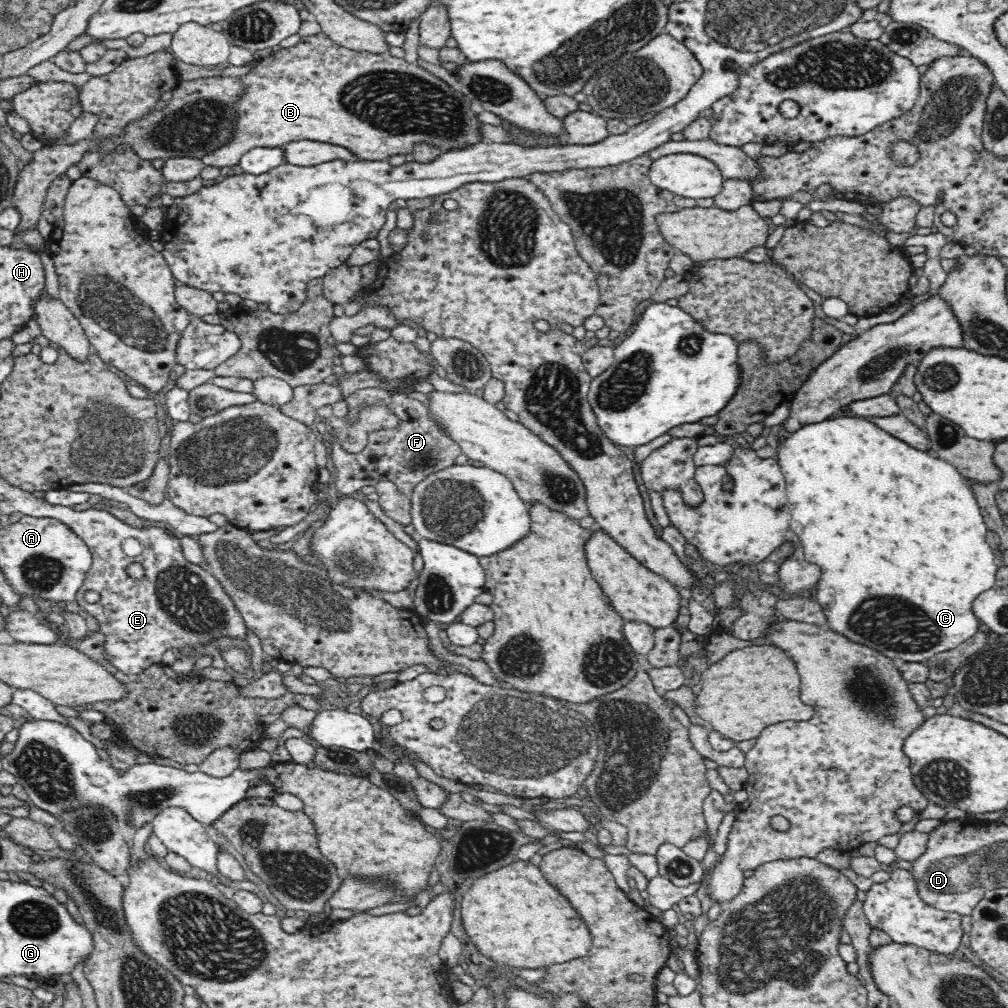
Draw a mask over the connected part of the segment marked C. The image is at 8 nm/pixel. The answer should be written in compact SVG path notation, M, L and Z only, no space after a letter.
M848 415L829 417L822 422L802 425L780 442L775 458L786 478L788 508L792 514L790 528L802 540L806 560L822 568L822 580L818 588L814 590L813 598L821 604L827 624L831 626L830 630L877 650L891 659L900 658L906 662L925 662L935 654L954 650L978 632L980 621L974 617L972 600L984 590L990 590L995 586L998 566L994 558L995 551L986 542L987 524L983 519L975 494L966 479L957 472L955 466L929 452L906 446L906 442L890 436L868 417Z

